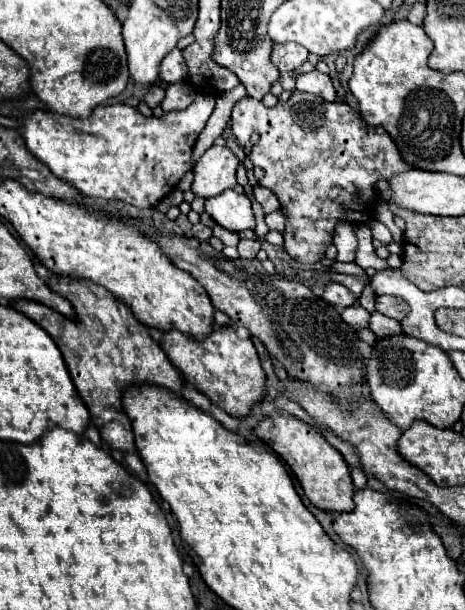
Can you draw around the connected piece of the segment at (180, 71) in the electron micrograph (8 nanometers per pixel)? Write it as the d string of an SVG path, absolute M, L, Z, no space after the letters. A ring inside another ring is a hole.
M174 48L172 50L172 60L162 62L160 80L164 80L166 84L178 84L178 82L186 82L186 78L188 78L186 62L182 58L182 52L178 48Z

